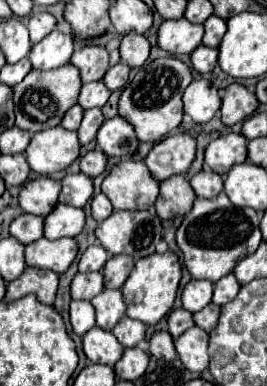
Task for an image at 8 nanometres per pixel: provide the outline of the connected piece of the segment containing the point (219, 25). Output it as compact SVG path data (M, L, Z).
M211 16L209 20L205 20L205 36L203 36L203 44L211 46L211 48L219 48L219 42L223 38L223 34L227 32L227 24L225 20L221 20L219 16Z

